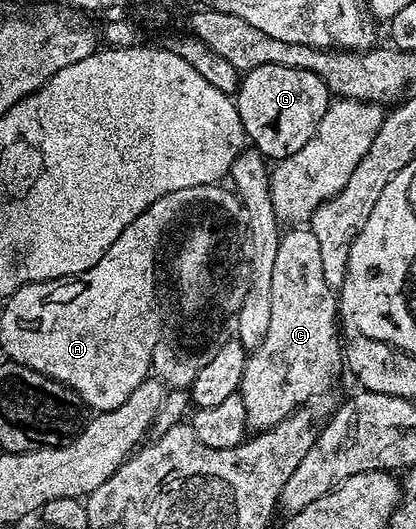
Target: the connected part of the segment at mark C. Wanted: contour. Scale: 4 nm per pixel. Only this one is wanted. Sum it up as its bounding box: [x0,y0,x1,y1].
[240,228,343,432]

